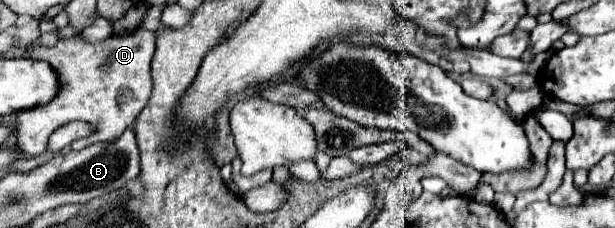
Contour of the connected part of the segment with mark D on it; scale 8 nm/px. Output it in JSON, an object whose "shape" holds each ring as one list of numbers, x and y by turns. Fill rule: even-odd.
{"shape":[[136,29,132,33,110,35,104,41,88,43,82,35,60,39,54,47,40,43,26,49,28,57,48,61,58,75,62,75,62,91,46,107,34,107,34,111,20,111,16,117,16,145,30,157,38,157,46,151,48,137,70,121,84,121,92,125,92,133,72,143,72,149,84,149,92,143,114,141,130,127,140,111,146,107,152,91,150,61,156,49,154,31]]}

